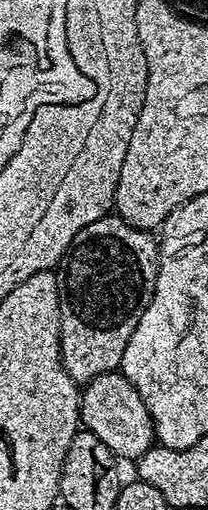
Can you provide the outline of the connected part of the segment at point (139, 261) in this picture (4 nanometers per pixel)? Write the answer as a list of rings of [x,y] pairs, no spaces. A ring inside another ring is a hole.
[[[122,217],[95,219],[79,235],[59,262],[61,362],[78,383],[120,370],[131,331],[139,327],[157,282],[159,241],[152,232],[131,227]]]

